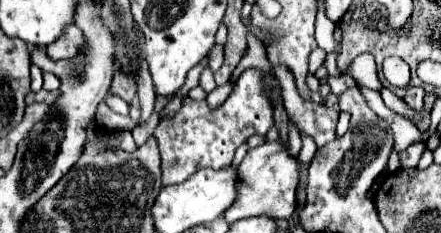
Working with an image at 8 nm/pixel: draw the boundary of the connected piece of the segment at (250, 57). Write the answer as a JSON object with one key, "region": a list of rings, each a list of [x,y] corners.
{"region":[[[248,35],[248,51],[246,51],[246,55],[242,57],[242,61],[238,63],[238,67],[234,70],[231,80],[236,82],[241,73],[248,69],[248,67],[256,67],[256,69],[264,71],[266,75],[274,77],[274,71],[272,71],[272,67],[270,67],[268,57],[266,57],[264,45],[262,45],[256,37],[252,37],[252,35]]]}

